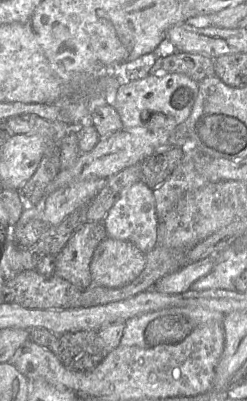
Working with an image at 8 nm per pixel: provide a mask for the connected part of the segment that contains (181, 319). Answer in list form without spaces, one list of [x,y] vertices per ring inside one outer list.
[[[167,314],[150,321],[145,329],[148,346],[176,344],[184,340],[193,329],[193,323],[183,314]]]

